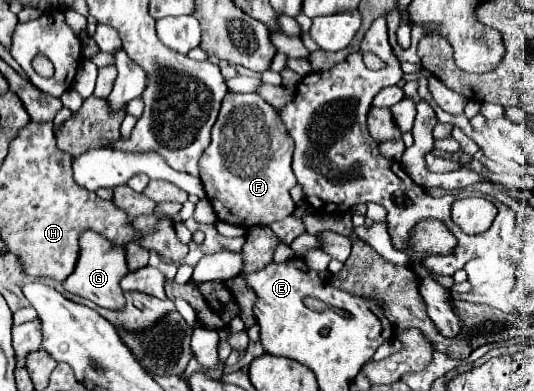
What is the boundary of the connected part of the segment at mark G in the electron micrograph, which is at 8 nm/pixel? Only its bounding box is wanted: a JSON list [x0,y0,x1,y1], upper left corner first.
[64,230,128,310]

